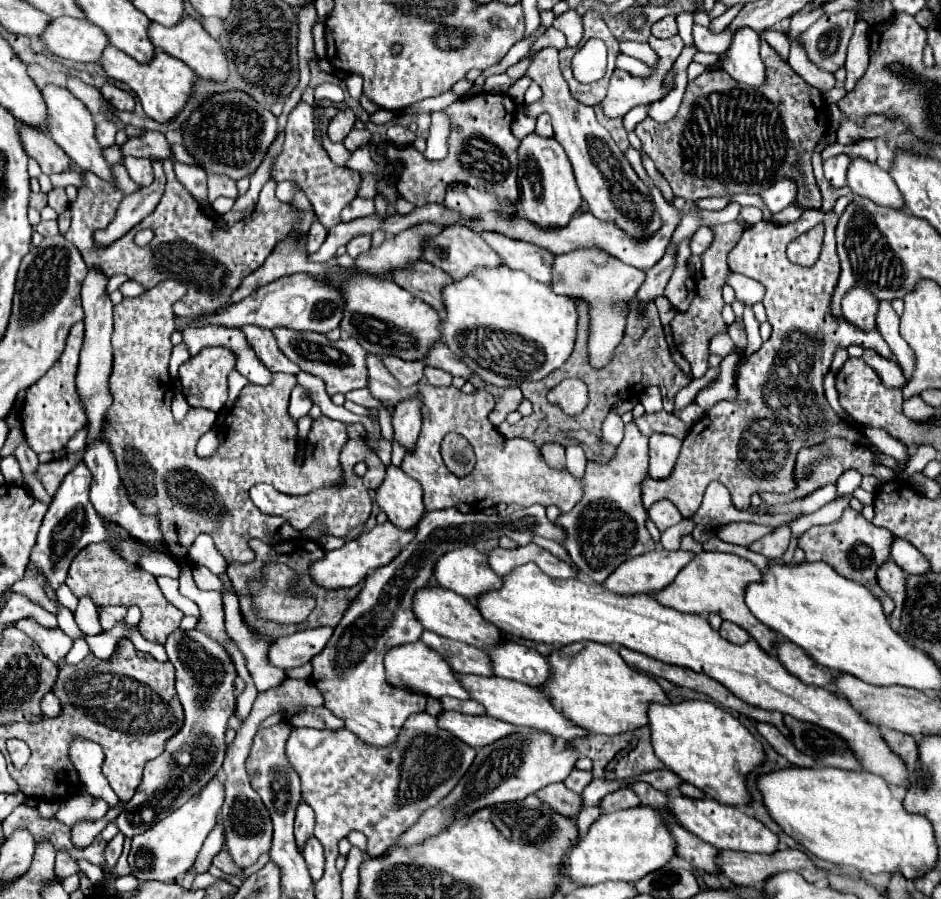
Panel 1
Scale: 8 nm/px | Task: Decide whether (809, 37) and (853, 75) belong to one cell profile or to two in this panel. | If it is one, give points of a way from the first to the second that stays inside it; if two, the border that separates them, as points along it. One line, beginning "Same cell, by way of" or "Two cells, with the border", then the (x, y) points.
Two cells, with the border (844, 68), (848, 42), (852, 38), (854, 27), (857, 23), (857, 20)

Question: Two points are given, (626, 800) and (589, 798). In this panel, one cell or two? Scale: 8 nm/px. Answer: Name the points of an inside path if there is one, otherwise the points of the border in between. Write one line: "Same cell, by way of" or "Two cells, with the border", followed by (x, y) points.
Two cells, with the border (598, 806), (600, 804), (600, 801), (603, 800), (603, 798), (607, 796), (608, 793), (616, 792), (616, 789), (621, 789), (628, 786)

